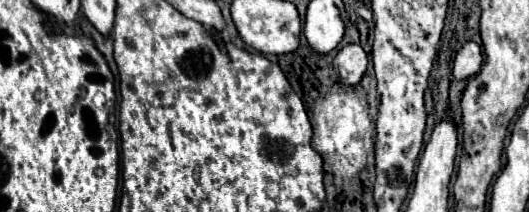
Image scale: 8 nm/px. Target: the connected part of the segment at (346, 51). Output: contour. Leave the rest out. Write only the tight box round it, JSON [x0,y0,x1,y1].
[333,45,367,85]

